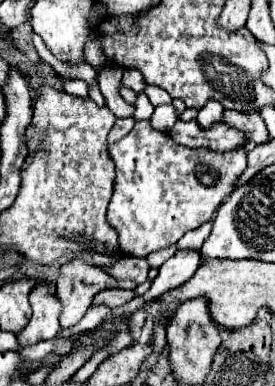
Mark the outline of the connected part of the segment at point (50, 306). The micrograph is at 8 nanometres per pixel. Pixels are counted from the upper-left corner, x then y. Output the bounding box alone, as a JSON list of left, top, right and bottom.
[17,284,61,346]

